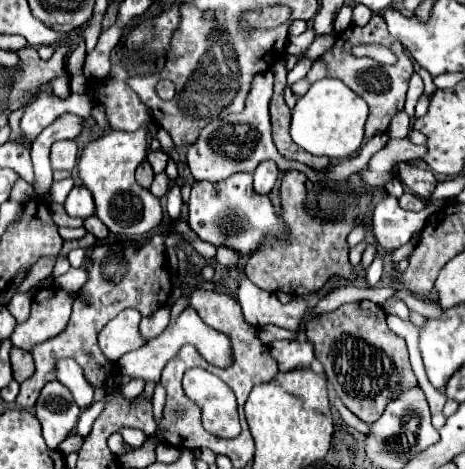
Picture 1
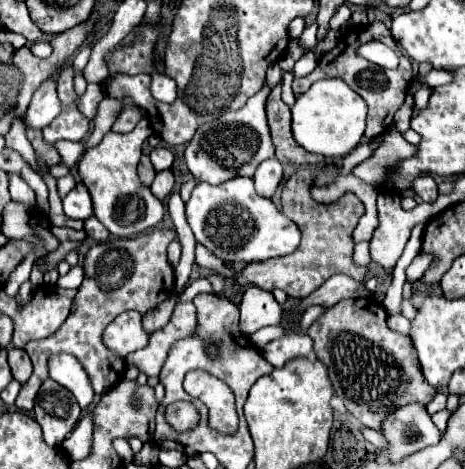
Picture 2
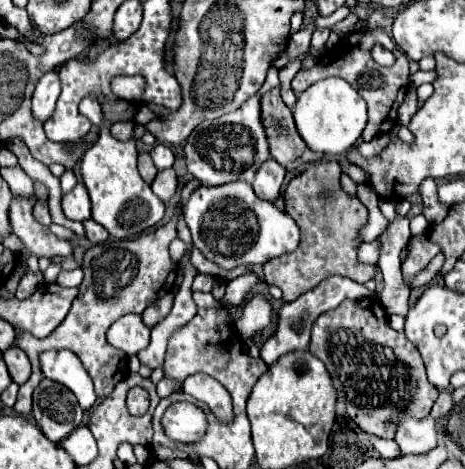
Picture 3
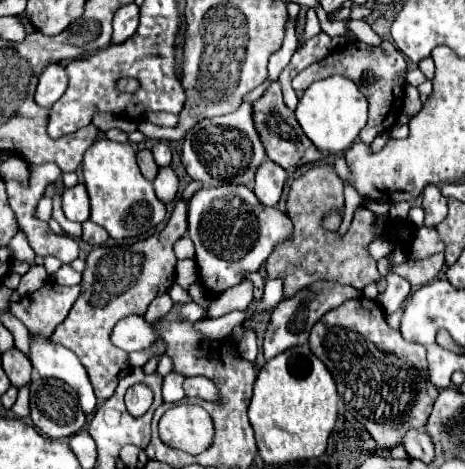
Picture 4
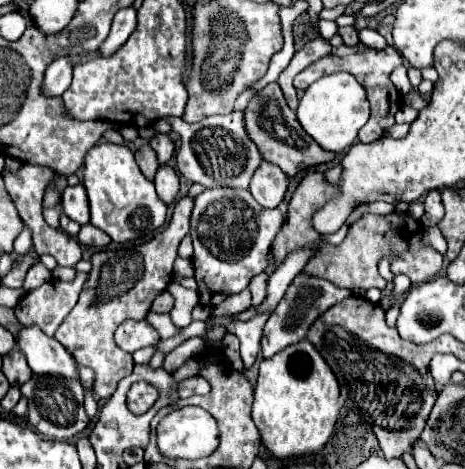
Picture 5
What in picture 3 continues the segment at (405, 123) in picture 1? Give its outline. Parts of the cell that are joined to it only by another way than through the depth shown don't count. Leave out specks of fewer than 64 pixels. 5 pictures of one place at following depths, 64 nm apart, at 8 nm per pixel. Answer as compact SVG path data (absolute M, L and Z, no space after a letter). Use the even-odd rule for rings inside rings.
M410 86L408 92L406 92L404 102L402 102L400 108L398 108L398 122L404 124L404 126L408 126L410 118L412 118L416 112L418 112L418 96L416 96L416 88Z

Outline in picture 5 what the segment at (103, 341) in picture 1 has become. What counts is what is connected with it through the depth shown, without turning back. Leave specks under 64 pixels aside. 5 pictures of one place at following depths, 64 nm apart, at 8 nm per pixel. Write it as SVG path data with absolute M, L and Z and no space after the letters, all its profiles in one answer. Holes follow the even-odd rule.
M126 320L116 330L116 344L126 352L136 352L138 348L152 346L160 340L156 328L146 320Z

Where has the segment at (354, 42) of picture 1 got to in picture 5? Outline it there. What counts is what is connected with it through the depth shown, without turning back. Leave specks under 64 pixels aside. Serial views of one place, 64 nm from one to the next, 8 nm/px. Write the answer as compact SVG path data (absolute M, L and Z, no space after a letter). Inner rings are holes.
M388 46L386 50L368 50L368 52L362 52L362 54L350 54L350 56L344 56L344 58L338 58L338 56L324 56L320 58L318 62L310 64L306 70L302 70L296 78L294 78L294 88L296 90L306 90L312 82L316 82L318 78L326 76L326 74L332 74L332 72L350 72L362 86L364 90L368 92L368 100L370 100L370 108L372 108L372 114L370 114L370 120L366 122L366 126L358 132L358 140L368 144L368 142L376 142L380 140L386 130L390 126L394 126L394 114L400 110L402 106L402 100L400 100L400 92L396 90L396 86L390 82L390 72L396 68L396 66L402 66L402 56L392 48Z

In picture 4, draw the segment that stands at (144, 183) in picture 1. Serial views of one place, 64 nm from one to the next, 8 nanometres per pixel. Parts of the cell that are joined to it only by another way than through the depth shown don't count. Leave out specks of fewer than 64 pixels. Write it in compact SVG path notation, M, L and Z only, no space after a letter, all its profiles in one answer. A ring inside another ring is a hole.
M144 148L144 150L140 150L140 152L136 154L136 158L138 158L138 166L140 166L144 178L146 178L146 180L154 180L156 174L158 174L158 166L156 166L156 162L154 162L154 158L152 158L152 152L150 152L148 148Z

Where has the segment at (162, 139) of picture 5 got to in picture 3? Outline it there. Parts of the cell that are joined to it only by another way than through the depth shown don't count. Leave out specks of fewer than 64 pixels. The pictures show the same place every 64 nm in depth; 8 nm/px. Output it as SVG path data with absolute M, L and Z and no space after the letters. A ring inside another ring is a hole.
M154 144L152 150L150 150L150 154L152 154L152 160L154 160L154 164L156 164L158 170L170 168L170 166L174 164L174 154L172 154L172 150L170 150L168 146L164 146L164 144Z

